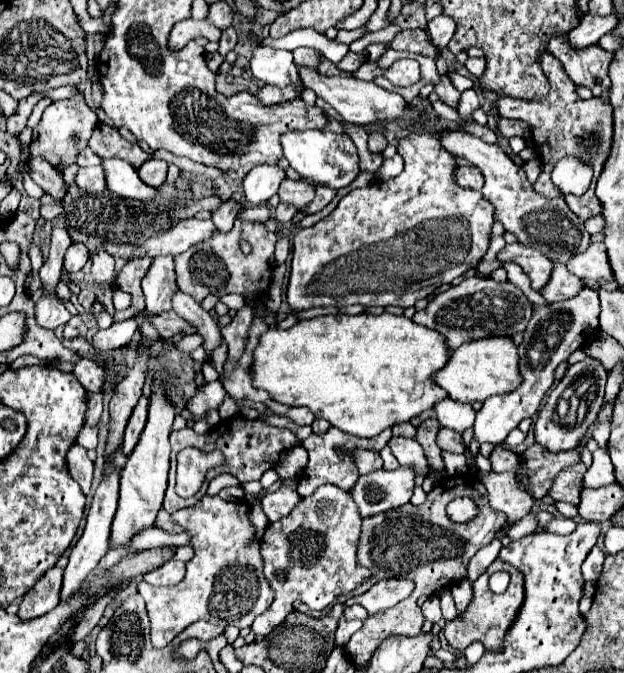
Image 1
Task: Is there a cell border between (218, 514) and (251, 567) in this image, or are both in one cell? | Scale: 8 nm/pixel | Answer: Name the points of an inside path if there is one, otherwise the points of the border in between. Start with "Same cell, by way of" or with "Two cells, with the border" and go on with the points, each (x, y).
Same cell, by way of (219, 551)

